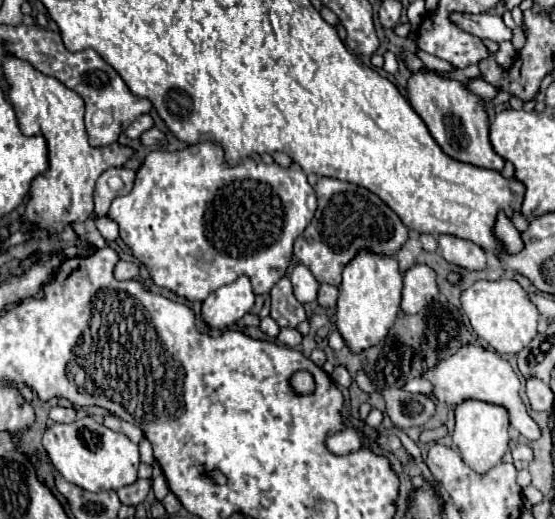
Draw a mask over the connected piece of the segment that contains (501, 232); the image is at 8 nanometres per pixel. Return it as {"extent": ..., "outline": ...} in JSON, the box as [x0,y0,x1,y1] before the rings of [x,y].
{"extent":[493,210,523,254],"outline":[[[499,210],[499,216],[495,218],[493,232],[495,232],[495,238],[503,244],[503,250],[507,254],[517,254],[517,252],[523,250],[521,234],[519,234],[519,230],[513,226],[511,218],[503,210]]]}

